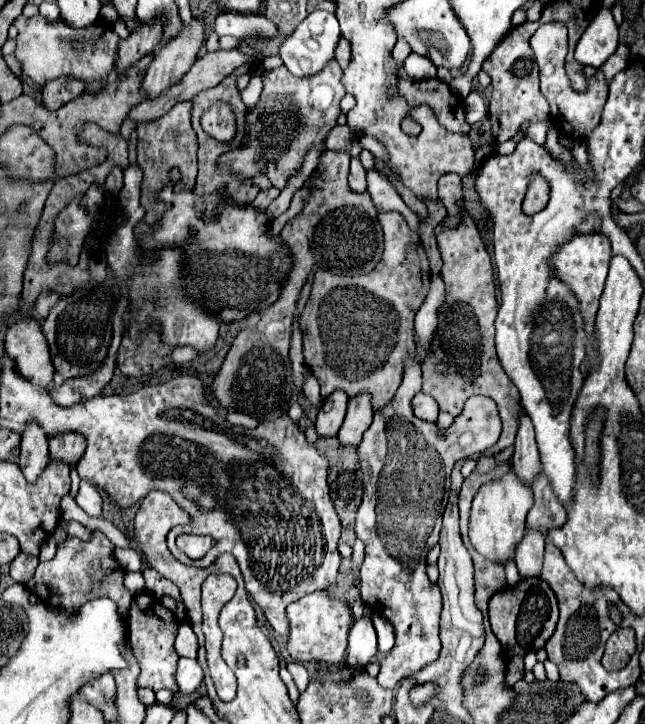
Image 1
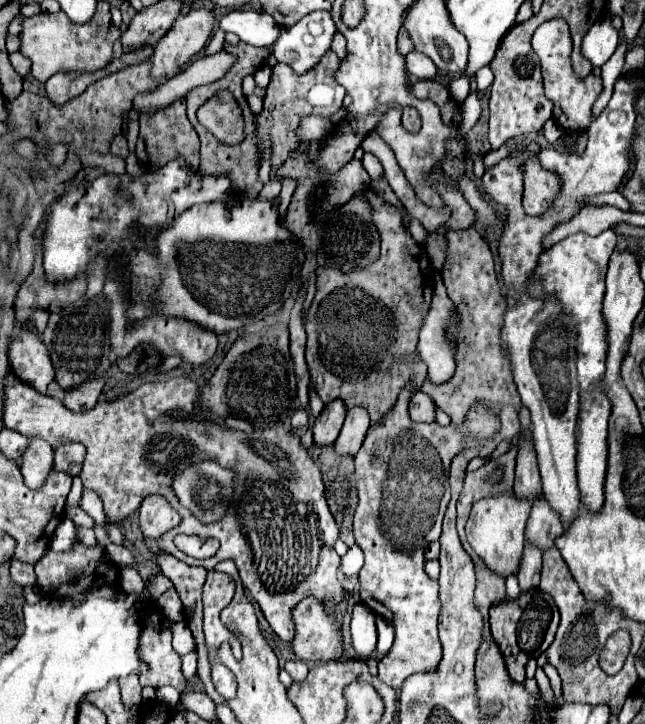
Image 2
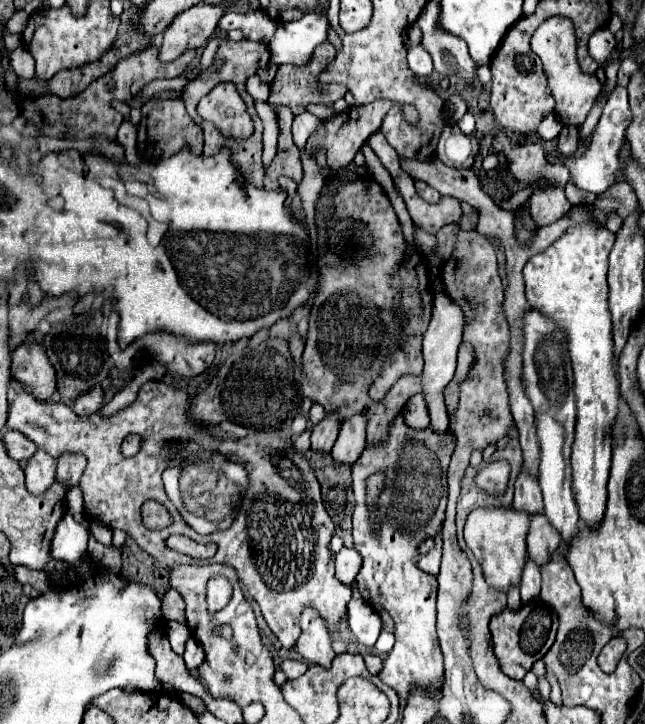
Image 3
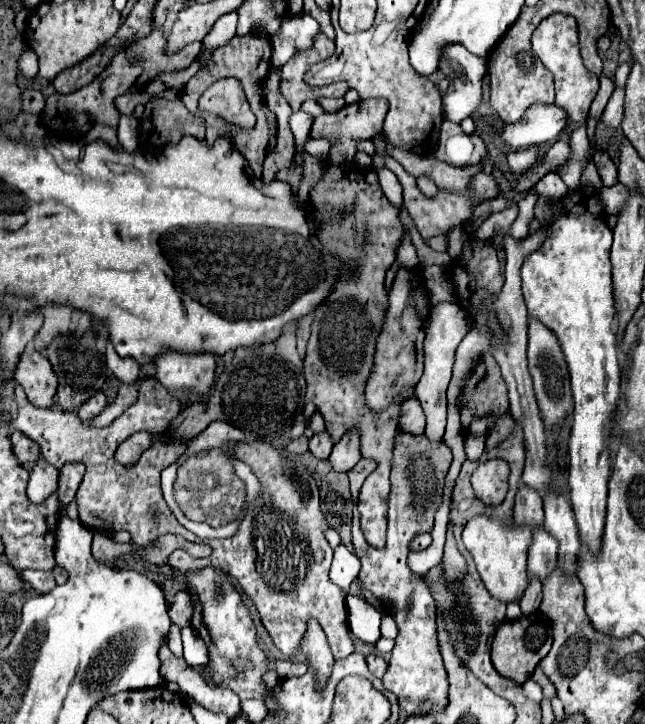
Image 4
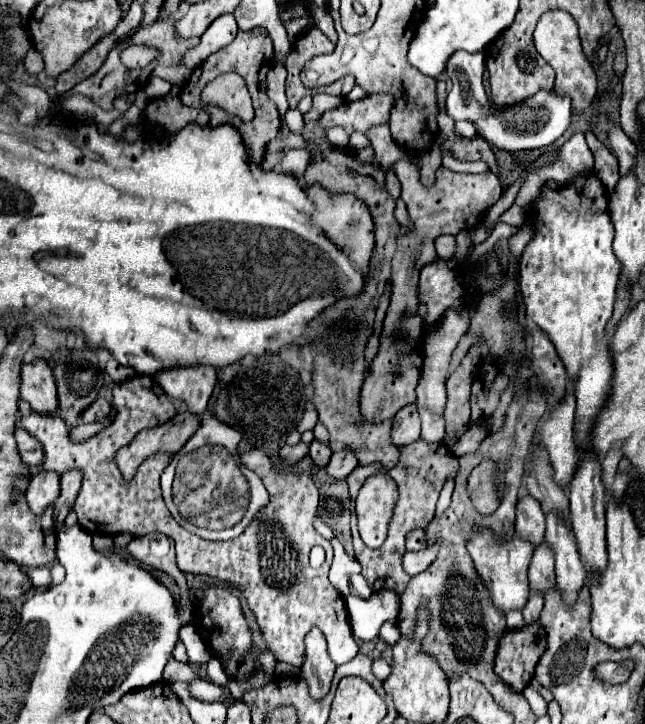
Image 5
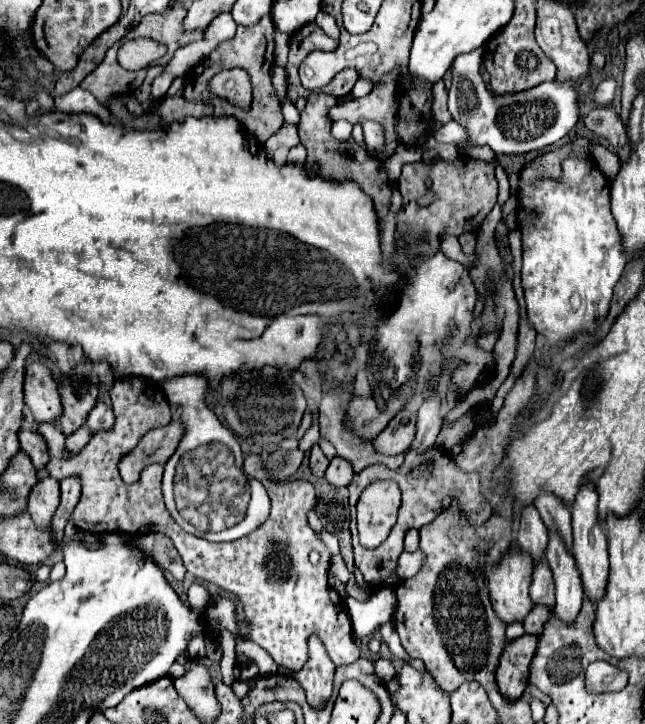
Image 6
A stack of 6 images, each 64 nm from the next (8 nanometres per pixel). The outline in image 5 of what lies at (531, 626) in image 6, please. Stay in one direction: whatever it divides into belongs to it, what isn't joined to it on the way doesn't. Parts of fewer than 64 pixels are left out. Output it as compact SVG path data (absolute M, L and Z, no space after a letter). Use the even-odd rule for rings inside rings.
M532 592L532 594L530 594L530 600L528 600L528 604L526 604L526 608L522 610L522 614L524 614L524 622L526 622L526 624L534 624L534 622L538 622L538 620L540 620L542 606L544 606L544 600L540 598L540 594Z

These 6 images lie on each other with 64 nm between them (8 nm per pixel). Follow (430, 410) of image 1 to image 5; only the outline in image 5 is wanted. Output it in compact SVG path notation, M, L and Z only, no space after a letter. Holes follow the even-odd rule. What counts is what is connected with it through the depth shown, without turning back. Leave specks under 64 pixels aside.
M414 404L404 406L392 420L392 446L404 448L420 438L420 416Z

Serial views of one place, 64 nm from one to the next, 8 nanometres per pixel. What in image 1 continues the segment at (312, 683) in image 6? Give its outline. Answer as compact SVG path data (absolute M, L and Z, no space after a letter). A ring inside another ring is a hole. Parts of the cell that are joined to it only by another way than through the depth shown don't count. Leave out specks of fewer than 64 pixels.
M326 590L312 592L298 602L288 606L290 618L290 640L288 652L298 662L324 662L324 664L340 664L346 652L346 638L352 626L348 604L336 602L328 596Z

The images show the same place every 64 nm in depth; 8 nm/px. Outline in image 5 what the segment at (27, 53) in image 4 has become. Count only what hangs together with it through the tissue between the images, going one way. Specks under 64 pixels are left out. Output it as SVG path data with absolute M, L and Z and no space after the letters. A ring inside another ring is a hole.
M34 48L28 50L28 54L26 54L26 58L24 58L24 64L26 64L26 70L28 70L30 74L38 74L38 72L44 70L42 56L40 56L40 52L36 52Z

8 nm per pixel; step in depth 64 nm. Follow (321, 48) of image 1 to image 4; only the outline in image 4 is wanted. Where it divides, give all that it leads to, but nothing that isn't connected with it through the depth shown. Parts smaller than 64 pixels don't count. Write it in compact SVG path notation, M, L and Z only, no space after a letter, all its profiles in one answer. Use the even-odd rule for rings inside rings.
M310 14L288 16L282 20L280 36L272 38L272 64L284 66L298 50L310 48L314 36L320 32L318 22Z

